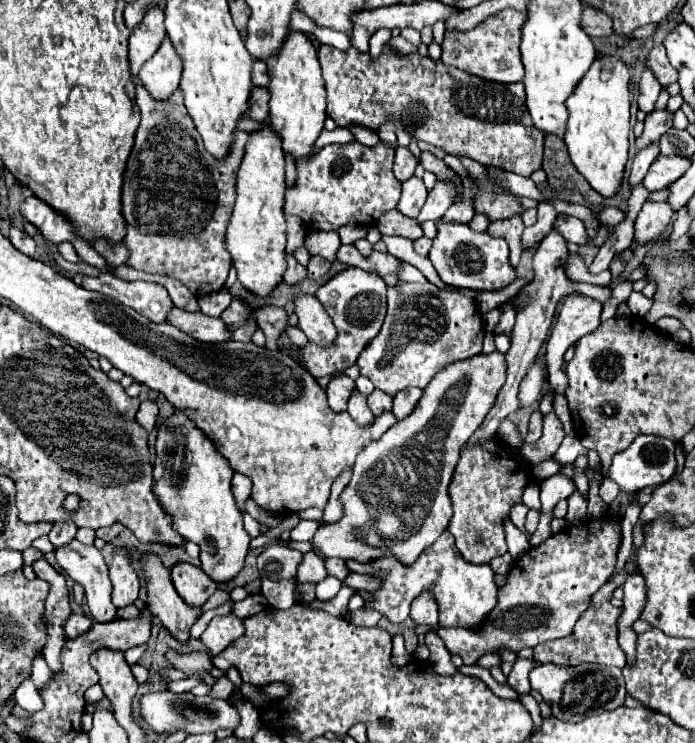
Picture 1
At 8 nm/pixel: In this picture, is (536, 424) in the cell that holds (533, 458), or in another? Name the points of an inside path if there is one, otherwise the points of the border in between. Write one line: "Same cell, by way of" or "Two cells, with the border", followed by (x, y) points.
Two cells, with the border (526, 444), (535, 444), (541, 438), (541, 435), (543, 434), (544, 415)

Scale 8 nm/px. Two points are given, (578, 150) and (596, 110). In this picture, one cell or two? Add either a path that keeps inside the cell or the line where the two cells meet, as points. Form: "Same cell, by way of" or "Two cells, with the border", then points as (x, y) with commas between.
Same cell, by way of (589, 130)

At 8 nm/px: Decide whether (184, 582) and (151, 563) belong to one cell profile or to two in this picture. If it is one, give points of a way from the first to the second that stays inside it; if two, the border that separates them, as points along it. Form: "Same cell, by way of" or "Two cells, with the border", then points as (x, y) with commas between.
Two cells, with the border (170, 570), (173, 585), (175, 586), (177, 593), (181, 595), (181, 597), (185, 600), (185, 603), (188, 603), (190, 606), (193, 607), (201, 607)

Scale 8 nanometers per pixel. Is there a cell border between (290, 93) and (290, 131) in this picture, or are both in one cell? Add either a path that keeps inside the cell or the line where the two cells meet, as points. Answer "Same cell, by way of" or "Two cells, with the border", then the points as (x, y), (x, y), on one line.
Same cell, by way of (298, 109)

